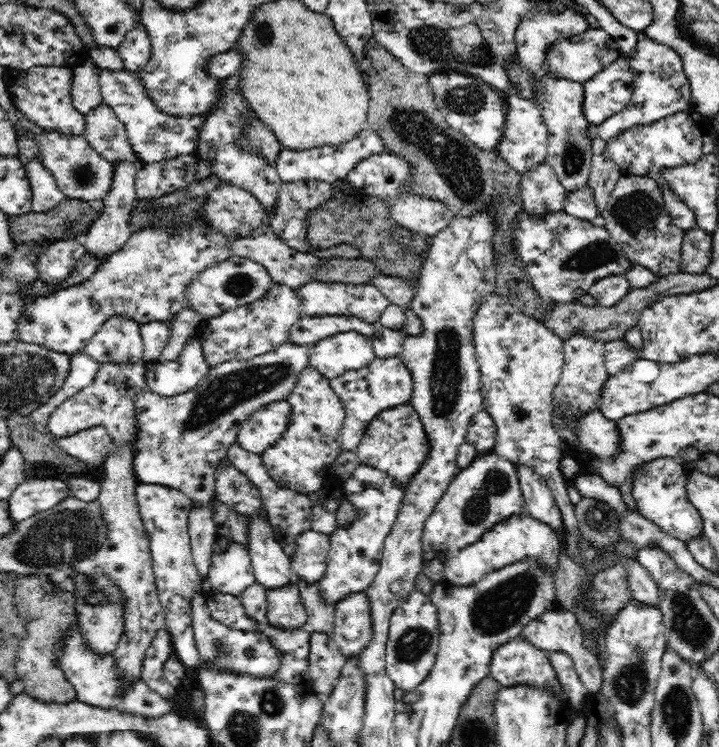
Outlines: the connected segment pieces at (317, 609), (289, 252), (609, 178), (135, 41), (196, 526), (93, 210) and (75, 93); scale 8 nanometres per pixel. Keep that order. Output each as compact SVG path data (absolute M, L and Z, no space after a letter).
M294 580L293 584L298 585L300 597L308 613L305 629L310 630L311 633L332 636L335 630L334 607L321 602L317 583L310 584Z
M268 222L260 224L248 236L231 240L230 248L232 258L249 258L267 268L273 283L284 284L296 290L314 281L316 272L318 272L317 268L320 263L323 263L322 258L288 246L272 231L272 227L269 226Z
M596 137L593 140L593 160L587 186L594 192L596 206L599 206L600 215L610 201L613 193L624 172L607 157L606 142Z
M136 23L134 30L126 34L117 49L122 57L124 69L139 73L148 64L148 58L152 54L150 37L144 25Z
M211 504L207 507L192 507L190 511L191 551L197 571L205 578L211 567L213 541L219 536L214 524Z
M66 197L64 202L50 212L28 212L10 218L11 233L18 243L47 242L62 239L64 236L81 240L93 226L93 223L103 214L102 202L86 202L84 200Z
M89 58L84 60L79 67L73 67L72 71L75 72L71 92L72 104L81 113L87 115L88 112L104 103L99 85L99 76L97 75L97 66Z

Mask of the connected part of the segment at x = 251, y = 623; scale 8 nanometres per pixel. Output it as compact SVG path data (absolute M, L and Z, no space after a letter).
M212 591L206 597L206 602L211 618L222 621L229 628L252 629L258 632L258 628L261 627L259 623L246 615L244 605L242 605L239 596Z

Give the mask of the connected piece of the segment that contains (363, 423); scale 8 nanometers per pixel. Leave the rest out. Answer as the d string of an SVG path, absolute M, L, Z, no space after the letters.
M400 355L393 357L376 357L364 368L346 371L342 376L337 376L331 381L331 387L340 397L346 411L344 427L340 434L342 450L355 451L360 440L380 414L391 408L402 407L411 402L414 395L415 379L411 369L404 364Z

